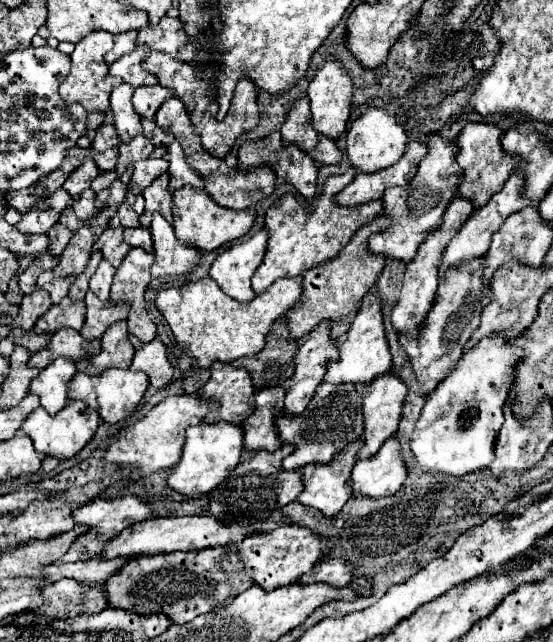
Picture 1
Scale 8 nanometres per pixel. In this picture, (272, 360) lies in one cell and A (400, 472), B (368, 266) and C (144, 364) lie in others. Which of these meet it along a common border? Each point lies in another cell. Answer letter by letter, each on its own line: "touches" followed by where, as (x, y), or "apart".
A: apart
B: touches (288, 330)
C: apart

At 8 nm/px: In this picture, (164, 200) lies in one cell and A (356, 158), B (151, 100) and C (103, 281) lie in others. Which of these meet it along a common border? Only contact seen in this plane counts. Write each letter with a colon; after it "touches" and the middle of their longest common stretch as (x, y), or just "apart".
A: apart
B: apart
C: apart

